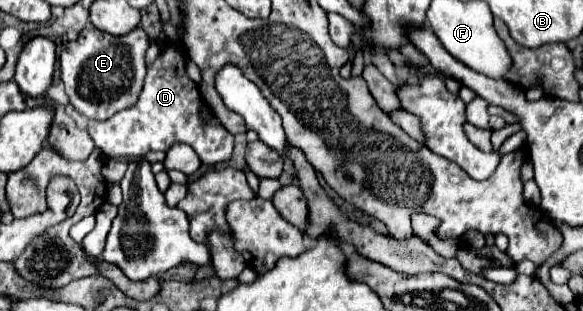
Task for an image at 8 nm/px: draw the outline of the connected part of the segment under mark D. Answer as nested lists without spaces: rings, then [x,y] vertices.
[[[166,47],[148,67],[144,89],[130,109],[124,109],[108,121],[88,121],[88,133],[108,157],[142,157],[148,151],[168,151],[176,141],[188,143],[204,165],[216,165],[232,155],[234,135],[218,119],[202,123],[198,119],[200,93],[196,83],[186,75],[186,55],[180,47]]]

